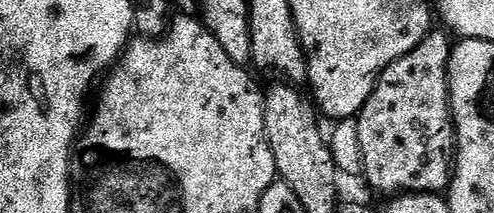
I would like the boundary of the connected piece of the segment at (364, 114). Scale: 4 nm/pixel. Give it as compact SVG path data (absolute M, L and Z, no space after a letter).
M446 32L443 33L428 33L420 45L409 51L409 55L401 55L401 59L389 63L389 67L385 67L385 71L379 74L373 95L369 95L369 103L365 103L358 115L362 176L367 177L368 183L379 193L442 194L451 183L455 164L455 121L451 117L447 64L451 58L453 41Z

